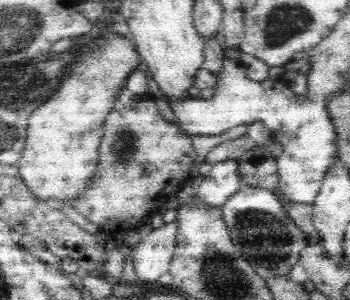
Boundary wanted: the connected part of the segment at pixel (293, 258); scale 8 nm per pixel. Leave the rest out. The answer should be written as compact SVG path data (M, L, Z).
M242 184L238 192L234 196L229 197L223 204L222 211L234 246L240 249L242 258L254 269L254 272L257 272L257 275L262 280L267 282L272 280L272 278L287 276L291 268L299 264L300 254L307 246L306 235L292 221L287 210L285 210L284 203L282 203L276 193Z

